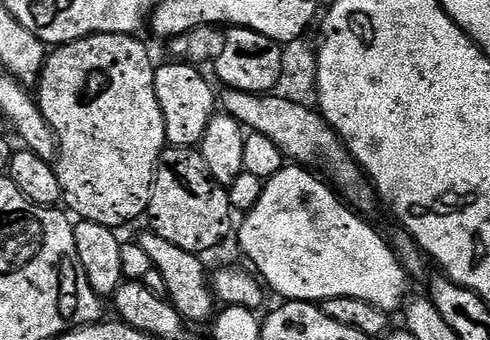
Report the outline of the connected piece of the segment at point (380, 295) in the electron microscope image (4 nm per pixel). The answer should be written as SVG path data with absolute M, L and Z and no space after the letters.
M286 166L281 172L274 174L274 178L265 180L262 198L258 198L258 202L247 212L243 219L241 219L244 220L241 224L239 221L238 232L240 228L240 248L244 251L245 258L256 267L256 269L254 269L255 275L259 277L269 289L272 287L278 295L284 296L280 298L283 298L285 301L306 300L309 302L319 302L329 300L330 298L338 298L339 296L342 298L362 298L362 302L370 302L375 308L381 308L383 312L389 314L395 313L395 308L398 307L397 309L399 309L409 295L407 292L408 284L410 285L410 277L408 273L404 271L404 267L400 265L400 260L396 256L396 253L393 252L391 243L389 243L385 237L383 240L383 238L364 221L367 219L365 219L363 215L353 211L331 187L328 189L318 177L311 176L307 170L309 169L304 166Z

